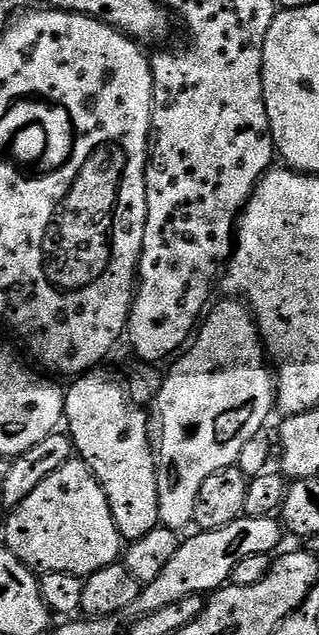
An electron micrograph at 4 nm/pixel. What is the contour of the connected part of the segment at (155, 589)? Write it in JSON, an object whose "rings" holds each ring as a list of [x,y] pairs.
{"rings":[[[245,515],[242,518],[231,521],[231,525],[223,525],[223,529],[214,531],[198,530],[189,540],[182,542],[177,548],[175,557],[167,561],[163,573],[155,577],[155,581],[144,584],[141,595],[131,601],[128,614],[140,617],[149,612],[165,609],[167,605],[175,605],[175,601],[188,595],[205,595],[224,587],[233,578],[235,565],[246,557],[255,557],[255,553],[263,553],[272,556],[278,550],[281,543],[281,531],[283,523],[280,518],[268,515],[267,517],[251,517]]]}

